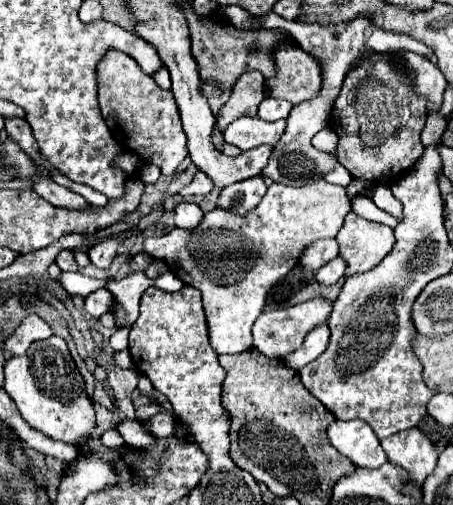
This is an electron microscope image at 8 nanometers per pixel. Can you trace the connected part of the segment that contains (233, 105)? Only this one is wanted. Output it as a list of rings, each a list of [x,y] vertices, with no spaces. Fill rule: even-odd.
[[[258,71],[242,73],[232,89],[232,97],[218,113],[216,127],[224,131],[232,121],[240,117],[256,117],[262,99],[264,99],[264,77]]]

